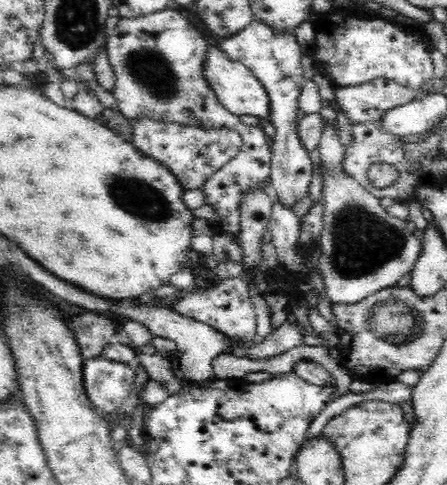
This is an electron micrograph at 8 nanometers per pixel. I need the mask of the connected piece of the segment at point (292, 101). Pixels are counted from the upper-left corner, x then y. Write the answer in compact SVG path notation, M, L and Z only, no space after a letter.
M256 19L236 35L220 39L218 46L232 61L248 67L270 96L270 123L276 128L271 146L270 187L280 202L293 207L302 196L308 194L313 168L310 155L298 136L296 119L299 112L298 99L307 80L302 67L302 47L294 32L276 30Z

